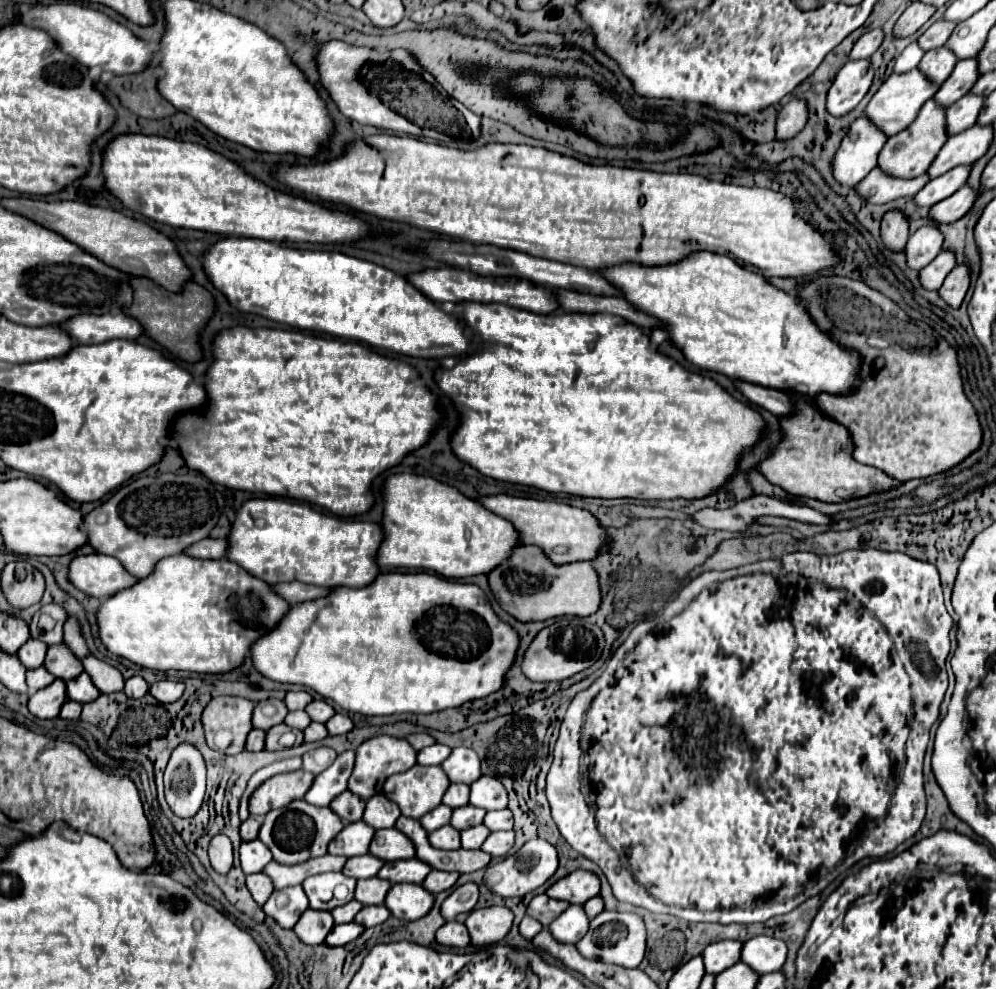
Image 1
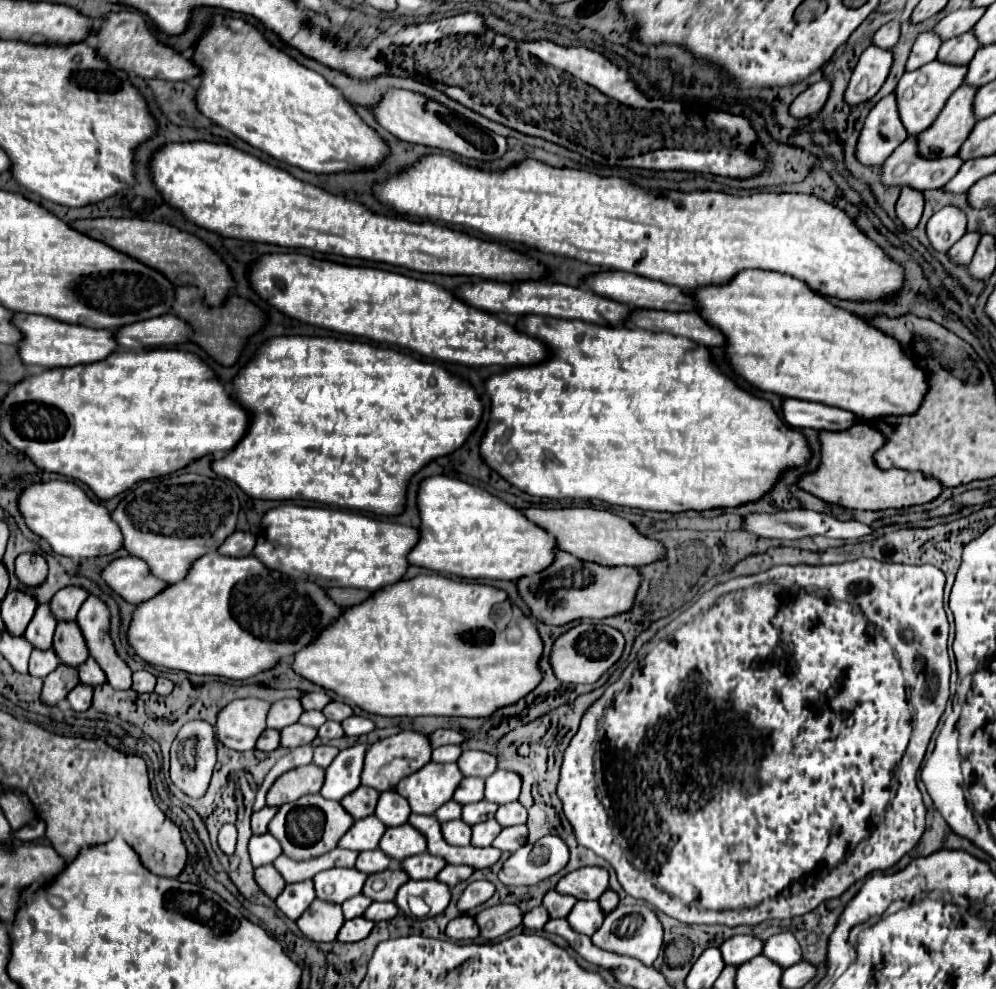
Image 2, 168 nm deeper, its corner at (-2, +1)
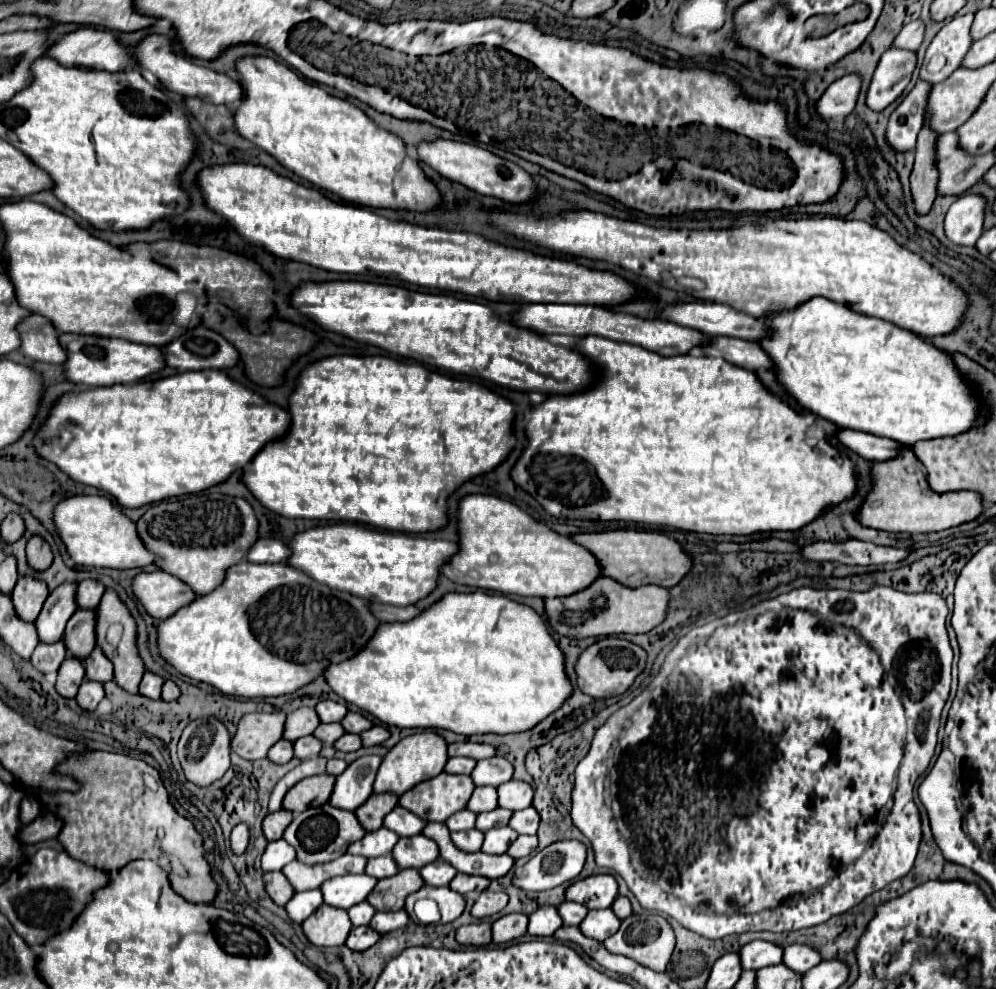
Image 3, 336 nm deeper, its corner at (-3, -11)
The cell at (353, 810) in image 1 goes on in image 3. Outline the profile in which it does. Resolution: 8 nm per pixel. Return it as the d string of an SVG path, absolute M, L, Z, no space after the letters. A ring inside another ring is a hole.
M386 792L386 794L372 794L354 814L358 816L364 830L372 832L382 828L382 820L388 812L392 812L398 806L398 794Z

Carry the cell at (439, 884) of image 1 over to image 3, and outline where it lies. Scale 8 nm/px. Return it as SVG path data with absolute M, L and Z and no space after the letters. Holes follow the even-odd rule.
M456 874L454 880L450 882L450 888L460 892L460 894L466 894L466 892L482 892L486 890L490 884L488 878L482 878L482 876L470 876L470 874Z

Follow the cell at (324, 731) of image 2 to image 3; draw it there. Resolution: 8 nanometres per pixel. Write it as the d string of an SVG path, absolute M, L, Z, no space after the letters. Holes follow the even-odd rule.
M344 734L336 744L334 744L336 750L342 750L342 752L354 752L358 748L362 748L362 740L358 734Z

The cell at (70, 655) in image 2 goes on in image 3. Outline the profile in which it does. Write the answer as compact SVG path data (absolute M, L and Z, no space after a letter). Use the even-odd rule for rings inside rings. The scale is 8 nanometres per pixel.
M78 608L68 620L64 640L68 646L68 654L84 660L96 646L96 608Z

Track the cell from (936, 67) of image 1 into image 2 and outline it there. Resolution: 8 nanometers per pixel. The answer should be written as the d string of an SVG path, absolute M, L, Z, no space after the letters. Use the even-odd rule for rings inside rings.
M967 32L967 34L945 40L939 48L937 60L943 60L945 64L969 64L977 48L979 48L979 42L975 40L971 32Z

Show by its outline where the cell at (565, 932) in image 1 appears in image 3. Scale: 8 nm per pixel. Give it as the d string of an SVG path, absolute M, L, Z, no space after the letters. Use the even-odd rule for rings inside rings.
M612 908L606 910L590 910L586 920L580 924L584 936L590 936L594 940L604 942L608 936L612 936L620 928L620 918L612 912Z

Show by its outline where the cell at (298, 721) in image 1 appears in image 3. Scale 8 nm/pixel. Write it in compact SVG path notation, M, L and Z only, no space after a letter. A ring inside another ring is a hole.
M336 722L336 724L320 724L314 732L316 738L320 738L324 744L334 744L340 736L344 736L344 728Z

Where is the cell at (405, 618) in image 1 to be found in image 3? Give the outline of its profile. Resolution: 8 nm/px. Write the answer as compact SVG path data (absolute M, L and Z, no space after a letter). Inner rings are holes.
M452 592L410 622L382 624L360 654L330 666L324 676L338 696L374 714L384 724L444 728L464 736L530 730L572 696L566 656L552 638L544 618L526 604L486 592Z

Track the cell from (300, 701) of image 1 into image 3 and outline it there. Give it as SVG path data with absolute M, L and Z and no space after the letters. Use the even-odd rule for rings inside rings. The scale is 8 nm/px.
M324 700L324 702L320 702L316 706L316 712L318 712L318 716L320 716L322 722L340 722L346 716L348 708L346 708L346 704Z

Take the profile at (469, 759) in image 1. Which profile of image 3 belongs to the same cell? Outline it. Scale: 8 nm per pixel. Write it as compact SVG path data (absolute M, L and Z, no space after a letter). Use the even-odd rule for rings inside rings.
M494 756L494 758L486 758L480 760L472 772L472 780L476 786L500 786L508 780L512 780L514 774L514 766L502 758L502 756Z

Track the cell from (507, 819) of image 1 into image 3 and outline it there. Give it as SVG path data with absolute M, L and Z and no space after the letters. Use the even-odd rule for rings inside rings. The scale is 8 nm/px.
M534 806L518 810L512 818L510 818L510 826L518 832L518 834L536 834L538 832L538 824L540 824L540 814L536 812Z

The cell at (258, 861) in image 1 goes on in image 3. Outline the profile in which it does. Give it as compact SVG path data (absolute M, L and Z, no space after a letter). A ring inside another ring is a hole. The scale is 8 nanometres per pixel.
M276 840L268 842L264 854L262 854L262 870L272 872L272 870L282 870L286 864L290 864L296 858L296 850L288 846L286 840Z

